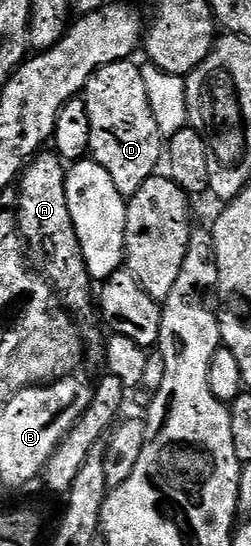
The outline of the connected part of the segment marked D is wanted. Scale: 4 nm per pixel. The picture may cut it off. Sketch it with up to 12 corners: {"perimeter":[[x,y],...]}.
{"perimeter":[[132,59],[83,99],[91,159],[126,198],[158,171],[163,137]]}

